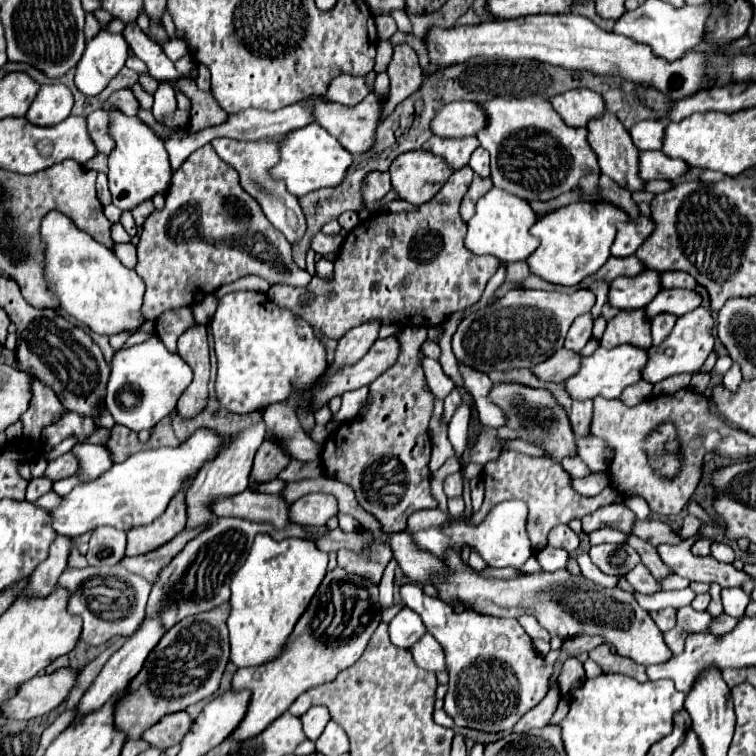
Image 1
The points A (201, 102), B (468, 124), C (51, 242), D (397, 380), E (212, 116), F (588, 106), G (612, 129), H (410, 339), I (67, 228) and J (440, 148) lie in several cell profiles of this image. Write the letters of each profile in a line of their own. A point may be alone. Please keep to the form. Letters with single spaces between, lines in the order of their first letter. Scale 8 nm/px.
A E
B
C I
D H
F
G
J

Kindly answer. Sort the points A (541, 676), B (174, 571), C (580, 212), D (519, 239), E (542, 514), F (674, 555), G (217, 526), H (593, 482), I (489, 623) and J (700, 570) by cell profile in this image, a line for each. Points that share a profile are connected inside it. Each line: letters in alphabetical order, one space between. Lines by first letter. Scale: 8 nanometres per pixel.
A I
B G
C
D
E
F J
H

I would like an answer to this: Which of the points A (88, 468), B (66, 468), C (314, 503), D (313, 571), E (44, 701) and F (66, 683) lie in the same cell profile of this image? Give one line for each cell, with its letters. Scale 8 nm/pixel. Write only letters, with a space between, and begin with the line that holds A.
A
B
C
D
E F

